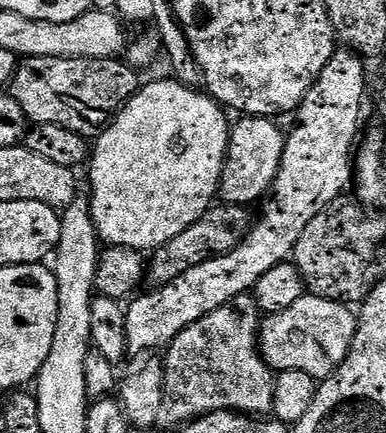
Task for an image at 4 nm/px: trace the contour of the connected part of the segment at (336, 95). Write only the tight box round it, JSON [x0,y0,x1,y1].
[126,51,367,355]

